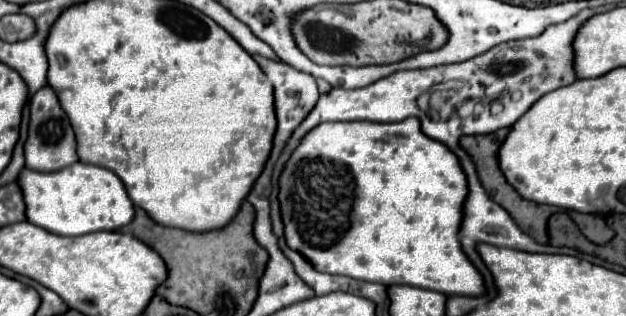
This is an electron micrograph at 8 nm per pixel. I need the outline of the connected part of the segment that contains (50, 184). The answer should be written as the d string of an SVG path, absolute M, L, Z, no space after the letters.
M76 162L68 170L50 174L24 168L18 176L18 184L22 186L28 222L58 236L82 236L100 230L112 232L128 226L134 218L134 206L122 180L100 166Z

